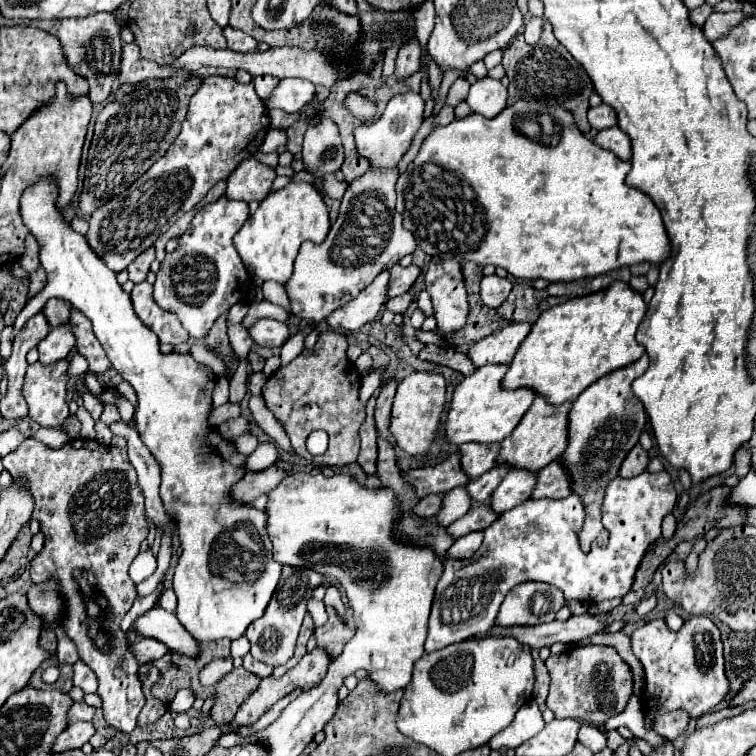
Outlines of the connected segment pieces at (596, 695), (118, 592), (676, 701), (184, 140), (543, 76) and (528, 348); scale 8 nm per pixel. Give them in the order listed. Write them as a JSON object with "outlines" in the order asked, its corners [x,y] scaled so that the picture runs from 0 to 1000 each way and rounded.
{"outlines":[[[[754,856],[741,866],[728,866],[722,882],[728,888],[728,917],[722,933],[738,951],[757,948],[767,956],[799,959],[810,946],[825,940],[836,917],[836,888],[812,856]]],[[[37,578],[24,589],[24,594],[11,599],[3,612],[16,631],[37,631],[37,642],[48,663],[42,684],[53,689],[56,705],[61,708],[58,726],[40,745],[42,769],[77,769],[79,787],[85,792],[82,832],[101,851],[106,872],[130,896],[130,919],[138,927],[138,951],[148,962],[172,970],[180,962],[185,938],[190,935],[190,917],[183,898],[183,874],[169,853],[169,837],[161,835],[159,821],[172,808],[183,787],[180,774],[169,761],[169,750],[183,734],[185,718],[196,708],[196,689],[190,679],[190,655],[183,644],[180,623],[169,610],[169,599],[167,594],[130,589],[124,581],[95,581],[95,586],[87,586],[79,594],[66,594],[45,578]]],[[[913,816],[894,837],[881,829],[878,819],[865,819],[836,837],[836,861],[852,882],[853,909],[848,927],[853,935],[856,925],[865,925],[868,930],[854,939],[854,964],[862,964],[865,946],[878,946],[892,938],[907,938],[915,951],[923,951],[952,933],[966,917],[952,835],[939,816]]],[[[272,102],[265,112],[265,118],[254,126],[246,157],[241,163],[241,173],[233,181],[233,187],[225,192],[220,205],[204,216],[169,253],[161,253],[153,263],[140,269],[138,274],[127,276],[124,284],[119,287],[119,303],[114,308],[114,316],[119,327],[143,348],[148,358],[161,358],[167,356],[190,329],[196,329],[209,311],[222,306],[225,300],[283,247],[286,239],[299,237],[315,216],[331,208],[331,189],[333,189],[333,202],[339,202],[352,181],[352,168],[357,168],[354,149],[349,136],[341,131],[336,120],[336,110],[315,110],[310,102]]],[[[722,30],[720,44],[712,57],[698,60],[690,46],[683,46],[683,52],[667,65],[667,81],[664,89],[669,94],[669,102],[675,104],[672,112],[672,139],[677,139],[685,131],[709,131],[741,139],[751,144],[759,152],[759,160],[770,176],[780,173],[780,165],[775,163],[775,147],[778,147],[778,128],[786,120],[780,102],[770,91],[770,86],[743,62],[730,44],[730,36]]],[[[810,372],[807,380],[783,390],[751,396],[714,414],[698,448],[688,456],[683,475],[675,480],[664,509],[672,515],[701,512],[722,522],[725,533],[759,530],[778,509],[794,499],[839,480],[854,462],[841,451],[841,435],[854,414],[849,388],[825,372]]]]}

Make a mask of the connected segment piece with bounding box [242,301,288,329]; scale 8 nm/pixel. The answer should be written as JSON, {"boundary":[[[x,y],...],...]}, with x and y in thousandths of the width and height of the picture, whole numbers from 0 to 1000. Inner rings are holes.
{"boundary":[[[341,398],[341,401],[333,401],[331,403],[328,417],[320,422],[320,433],[331,435],[339,425],[344,425],[349,419],[368,422],[368,425],[381,425],[381,414],[373,406],[368,406],[362,401],[354,401],[354,398]]]}

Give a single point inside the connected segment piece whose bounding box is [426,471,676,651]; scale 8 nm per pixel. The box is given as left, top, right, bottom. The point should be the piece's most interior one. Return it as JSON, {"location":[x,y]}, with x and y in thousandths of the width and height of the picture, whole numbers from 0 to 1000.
{"location":[710,716]}

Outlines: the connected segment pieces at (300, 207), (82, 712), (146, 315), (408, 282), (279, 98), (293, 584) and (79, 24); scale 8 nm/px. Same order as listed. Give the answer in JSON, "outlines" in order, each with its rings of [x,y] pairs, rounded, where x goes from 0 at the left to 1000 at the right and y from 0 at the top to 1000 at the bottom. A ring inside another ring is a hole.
{"outlines":[[[[384,239],[376,250],[362,253],[344,269],[336,284],[320,298],[320,303],[310,311],[310,327],[320,340],[325,356],[347,369],[365,372],[376,377],[386,364],[386,351],[392,335],[402,319],[426,321],[437,306],[434,274],[426,266],[423,253],[413,242],[392,242]]],[[[103,927],[103,930],[98,930],[95,935],[93,935],[93,940],[90,940],[90,954],[93,956],[101,956],[101,954],[122,954],[122,948],[124,948],[124,935],[116,935],[111,927]]],[[[196,372],[177,377],[172,393],[180,417],[185,417],[185,422],[209,443],[212,454],[238,456],[249,448],[249,440],[243,438],[235,419],[209,406],[209,401],[201,393],[201,377]]],[[[529,348],[516,353],[516,377],[513,377],[513,396],[534,390],[550,372],[550,366],[556,364],[556,353],[553,351],[540,351],[532,353]]],[[[376,104],[352,136],[357,144],[376,144],[378,149],[397,147],[415,126],[415,112],[397,104]]],[[[378,747],[373,753],[373,763],[370,771],[349,808],[349,813],[344,819],[339,819],[336,824],[331,824],[325,843],[333,851],[333,869],[357,880],[373,880],[381,874],[381,869],[386,869],[386,858],[392,853],[392,843],[405,811],[405,798],[413,790],[413,782],[423,774],[429,774],[429,763],[413,753],[402,753],[402,750],[384,750]]],[[[127,17],[122,22],[111,25],[82,25],[82,28],[50,28],[50,36],[74,46],[85,62],[85,70],[90,70],[90,83],[106,94],[119,110],[119,134],[135,136],[143,131],[148,112],[156,102],[159,91],[159,73],[161,73],[161,54],[159,54],[159,33],[148,25],[146,17]]]]}

